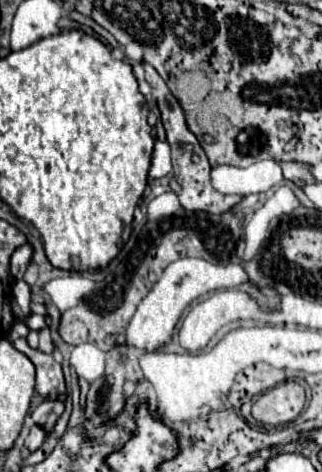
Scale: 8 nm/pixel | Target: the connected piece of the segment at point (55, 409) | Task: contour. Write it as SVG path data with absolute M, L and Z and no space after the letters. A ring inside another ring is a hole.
M43 399L43 401L31 411L29 423L39 423L39 425L43 425L45 431L49 433L61 413L63 413L63 401L61 401L61 399Z

